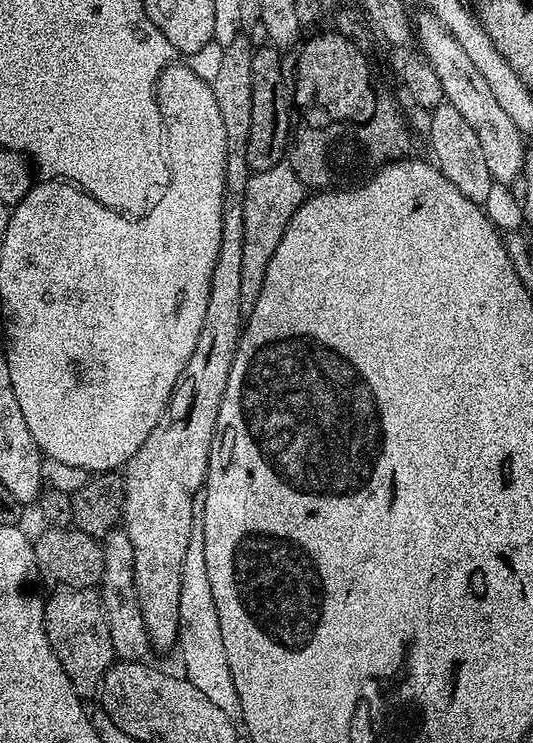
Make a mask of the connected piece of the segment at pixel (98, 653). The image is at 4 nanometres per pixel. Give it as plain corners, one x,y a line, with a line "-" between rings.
68,586
56,590
44,602
44,629
50,638
62,670
70,678
81,698
97,695
104,683
104,676
114,663
114,653
110,642
110,626
106,622
104,606
100,603
99,591
88,586

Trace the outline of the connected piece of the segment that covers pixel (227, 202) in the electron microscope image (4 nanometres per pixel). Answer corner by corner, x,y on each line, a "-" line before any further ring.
237,38
231,40
229,44
223,45
223,49
224,53
222,54
222,63
218,66
218,74
211,81
214,98
218,102
218,110
222,110
222,126
226,126
226,138
228,141
226,142
226,182
224,183
224,209
222,210
222,242
218,246
218,258
214,264
214,274
210,280
210,302
206,302
206,318
202,318
202,330
198,330
198,343
194,345
194,354
190,354
190,362
186,362
186,370
182,370
182,374
176,383
176,389
173,390
172,396
168,399
168,404
164,408
164,413
158,418
154,430
150,430
146,442
142,442
142,446
138,446
136,453
128,459
127,464
122,469
124,477
124,515
122,517
122,527
128,532
130,546
134,546
134,586
138,590
138,602
142,610
142,618
146,622
146,634
150,638
153,649
156,650
159,650
159,648
175,649
178,644
181,630
182,558
186,558
186,546
190,546
190,534
194,527
194,521
198,516
198,497
201,495
204,479
208,473
208,459
212,449
212,439
216,433
220,399
226,390
226,378
230,378
230,366
234,362
234,354
238,350
240,334
246,319
246,301
242,294
242,250
244,249
244,195
246,194
246,186
248,185
250,175
250,169
246,162
246,142
250,134
250,118
254,114
254,82
252,81
252,53
254,48
253,45
248,45
243,38

